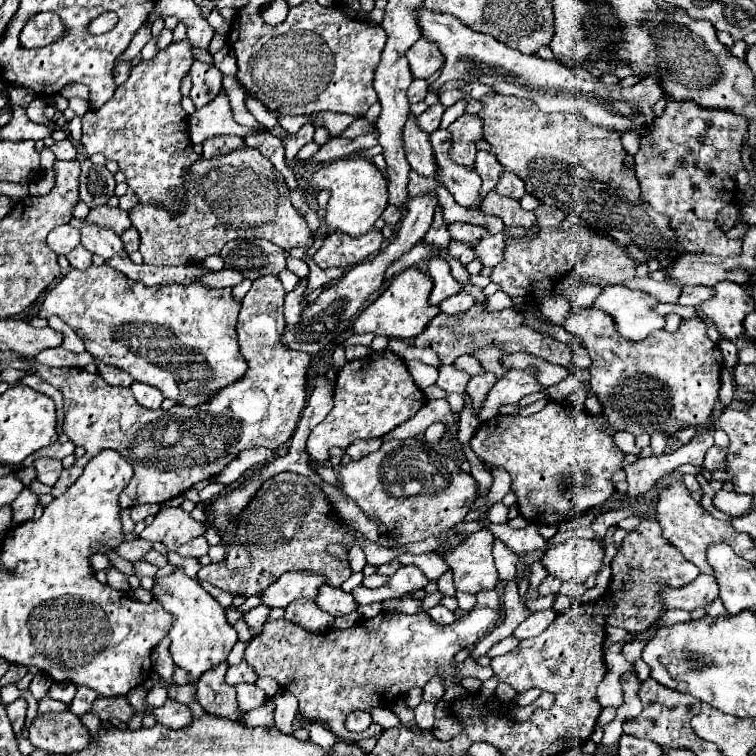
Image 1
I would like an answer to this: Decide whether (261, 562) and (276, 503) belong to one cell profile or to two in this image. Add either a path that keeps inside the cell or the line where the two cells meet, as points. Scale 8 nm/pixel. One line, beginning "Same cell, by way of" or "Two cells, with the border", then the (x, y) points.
Same cell, by way of (273, 535)

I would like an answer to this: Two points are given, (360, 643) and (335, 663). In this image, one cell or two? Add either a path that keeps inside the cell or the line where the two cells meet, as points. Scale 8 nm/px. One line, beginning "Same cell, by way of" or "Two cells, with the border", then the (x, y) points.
Same cell, by way of (353, 652)

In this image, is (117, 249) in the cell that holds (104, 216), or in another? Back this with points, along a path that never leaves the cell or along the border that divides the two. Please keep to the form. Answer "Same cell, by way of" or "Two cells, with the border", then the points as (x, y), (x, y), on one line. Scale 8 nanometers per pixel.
Two cells, with the border (80, 230), (85, 224), (90, 224), (91, 226), (100, 226), (108, 228), (109, 230), (114, 231), (114, 233), (121, 235)

